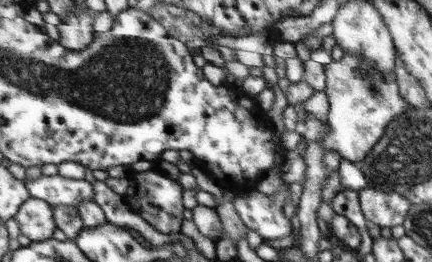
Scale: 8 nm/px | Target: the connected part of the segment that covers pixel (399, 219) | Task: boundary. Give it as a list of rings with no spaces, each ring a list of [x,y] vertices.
[[[373,188],[359,190],[360,208],[367,221],[380,228],[404,225],[404,215],[412,206],[407,198],[397,192],[385,192]]]

